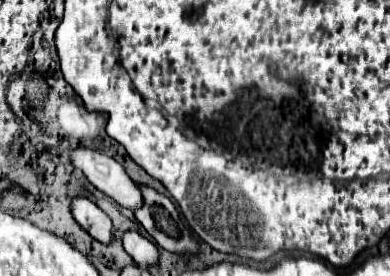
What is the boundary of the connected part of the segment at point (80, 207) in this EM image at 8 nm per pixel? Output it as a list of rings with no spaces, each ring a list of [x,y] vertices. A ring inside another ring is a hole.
[[[73,198],[73,216],[95,240],[103,244],[113,242],[113,224],[109,216],[87,198]]]

